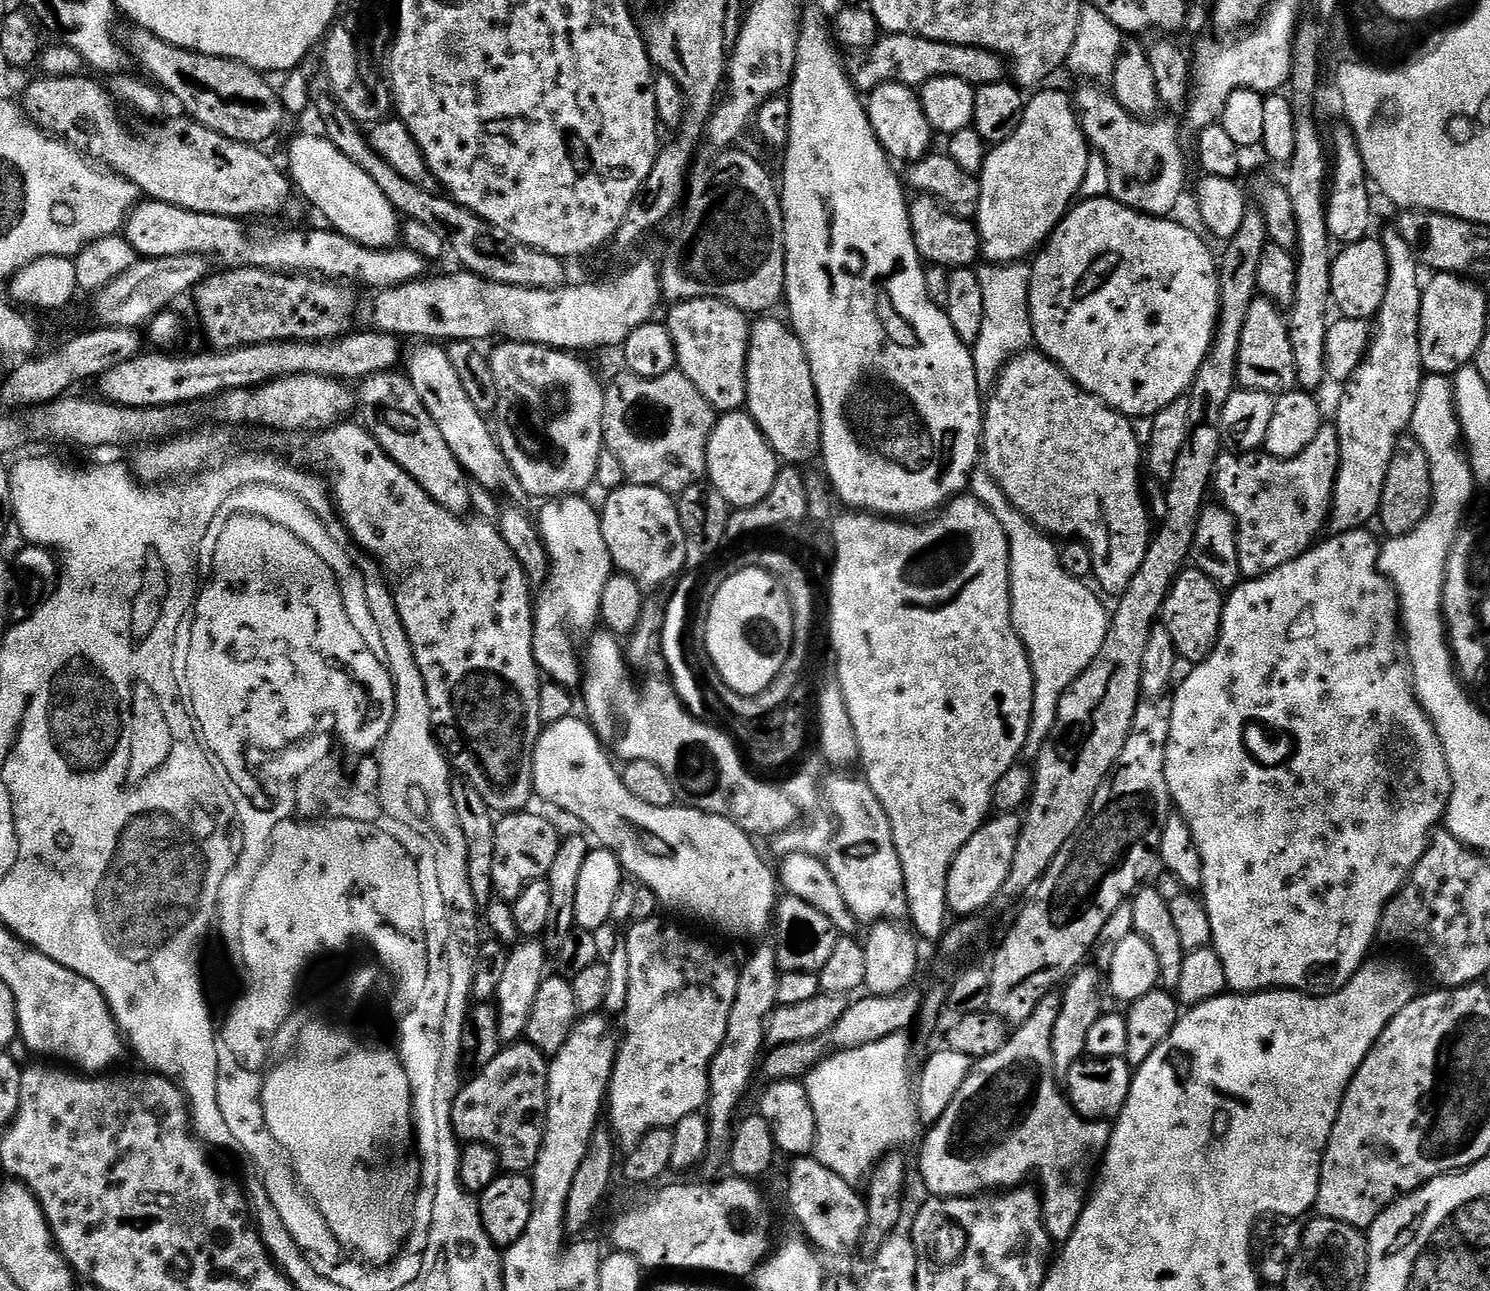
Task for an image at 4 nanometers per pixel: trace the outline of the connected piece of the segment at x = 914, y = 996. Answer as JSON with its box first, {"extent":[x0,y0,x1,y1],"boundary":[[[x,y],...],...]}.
{"extent":[762,986,925,1081],"boundary":[[[909,986],[898,990],[898,994],[889,996],[865,995],[865,1000],[853,999],[848,1009],[840,1015],[838,1022],[827,1032],[826,1039],[819,1038],[808,1042],[794,1042],[783,1044],[781,1048],[772,1048],[762,1060],[762,1072],[768,1075],[769,1081],[800,1080],[808,1075],[810,1069],[819,1064],[829,1051],[827,1042],[833,1049],[845,1052],[858,1046],[866,1046],[870,1042],[878,1042],[882,1038],[890,1038],[907,1033],[908,1027],[917,1023],[920,1008],[924,1004],[925,993],[919,992],[916,986]]]}

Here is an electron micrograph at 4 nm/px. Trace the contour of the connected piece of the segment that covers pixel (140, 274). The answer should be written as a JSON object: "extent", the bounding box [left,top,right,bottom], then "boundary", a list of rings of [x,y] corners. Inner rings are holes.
{"extent":[91,256,209,329],"boundary":[[[171,256],[170,258],[137,259],[126,274],[118,274],[91,297],[95,323],[106,328],[139,329],[145,322],[151,321],[157,312],[167,309],[175,296],[183,292],[191,293],[196,285],[209,275],[209,261],[202,256]],[[144,320],[144,321],[143,321]],[[140,323],[142,323],[140,325]]]}

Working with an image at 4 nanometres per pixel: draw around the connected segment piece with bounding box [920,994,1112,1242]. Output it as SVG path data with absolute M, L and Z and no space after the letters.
M1056 994L1044 996L1042 1002L1038 1002L1034 1014L1030 1014L1030 1018L1026 1018L1026 1022L1019 1024L1015 1031L1009 1035L1008 1041L1002 1046L1002 1050L998 1050L989 1056L983 1056L980 1060L975 1061L970 1074L966 1078L966 1082L962 1082L962 1090L958 1090L958 1095L954 1097L954 1102L950 1102L950 1106L946 1106L946 1114L942 1114L942 1118L938 1118L938 1122L925 1131L928 1133L925 1134L924 1145L920 1148L920 1176L924 1179L924 1188L928 1191L927 1195L932 1198L949 1200L950 1198L988 1194L993 1190L1019 1188L1027 1181L1024 1180L1027 1176L1032 1176L1037 1172L1040 1175L1041 1185L1039 1184L1039 1187L1043 1206L1044 1228L1054 1242L1068 1240L1074 1230L1074 1226L1078 1224L1078 1218L1081 1217L1084 1209L1095 1172L1103 1159L1105 1150L1108 1148L1109 1138L1112 1137L1112 1124L1109 1121L1084 1120L1072 1109L1072 1105L1068 1103L1065 1093L1063 1091L1056 1092L1058 1077L1054 1066L1052 1039L1054 1038L1054 1022L1058 1022L1059 1013L1060 996Z

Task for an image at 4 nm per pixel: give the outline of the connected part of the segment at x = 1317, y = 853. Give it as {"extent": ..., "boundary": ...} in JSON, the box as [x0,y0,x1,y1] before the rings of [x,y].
{"extent":[1164,528,1452,994],"boundary":[[[1354,528],[1351,532],[1337,532],[1329,535],[1329,537],[1329,540],[1321,539],[1319,543],[1309,548],[1298,558],[1278,566],[1278,570],[1270,570],[1265,576],[1259,576],[1253,580],[1245,579],[1243,582],[1237,583],[1227,593],[1224,602],[1224,613],[1220,619],[1220,637],[1215,650],[1201,664],[1195,665],[1191,669],[1192,673],[1180,685],[1175,685],[1176,697],[1171,697],[1170,700],[1172,713],[1170,714],[1170,730],[1168,731],[1168,745],[1166,746],[1166,762],[1164,763],[1166,786],[1175,811],[1190,826],[1196,849],[1200,851],[1202,882],[1204,883],[1202,899],[1204,908],[1208,911],[1210,930],[1212,931],[1210,946],[1218,954],[1220,965],[1226,974],[1228,988],[1236,994],[1266,992],[1269,990],[1295,990],[1305,994],[1327,994],[1340,988],[1343,984],[1348,984],[1353,974],[1359,970],[1360,965],[1365,963],[1367,956],[1364,955],[1367,954],[1372,939],[1374,941],[1377,939],[1384,908],[1392,901],[1393,896],[1404,887],[1408,875],[1412,873],[1414,866],[1427,847],[1434,829],[1439,825],[1436,823],[1439,820],[1441,823],[1445,819],[1448,811],[1448,800],[1452,797],[1450,766],[1446,766],[1446,754],[1442,750],[1442,742],[1438,738],[1430,718],[1424,713],[1424,707],[1416,701],[1416,693],[1412,691],[1412,678],[1405,661],[1402,659],[1402,625],[1398,615],[1396,589],[1388,583],[1387,578],[1380,572],[1381,541],[1379,539],[1375,540],[1364,528]]]}

